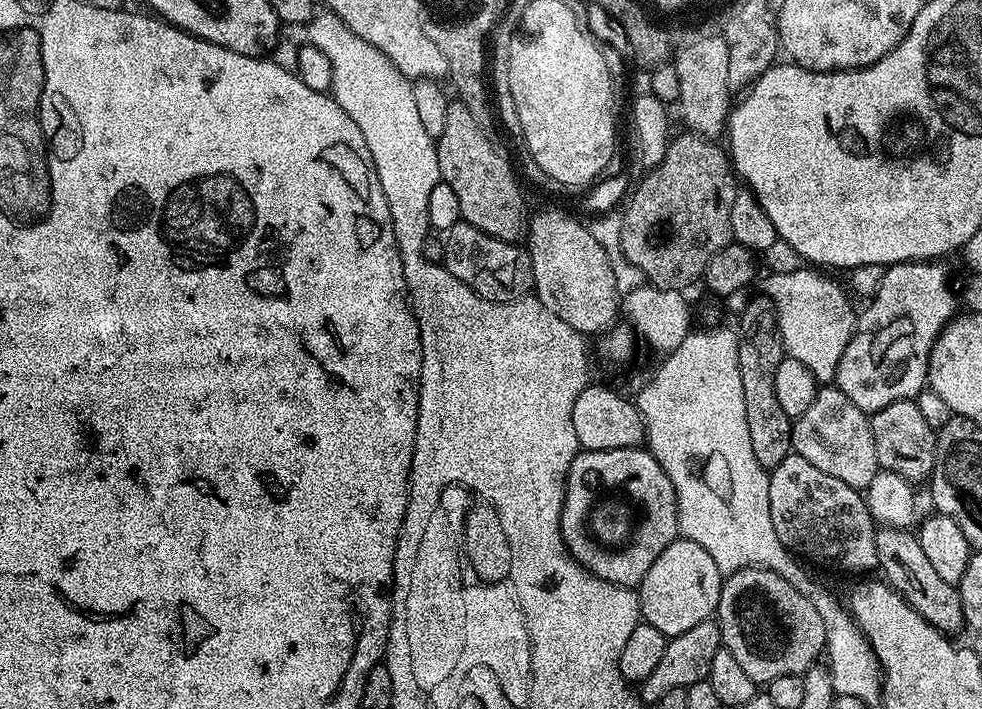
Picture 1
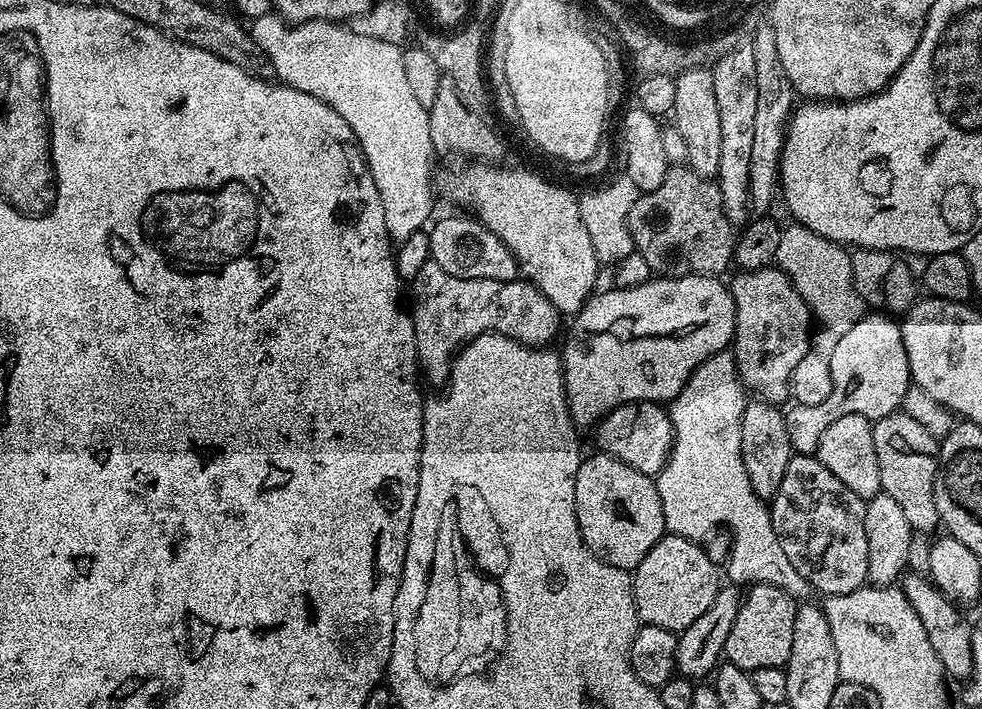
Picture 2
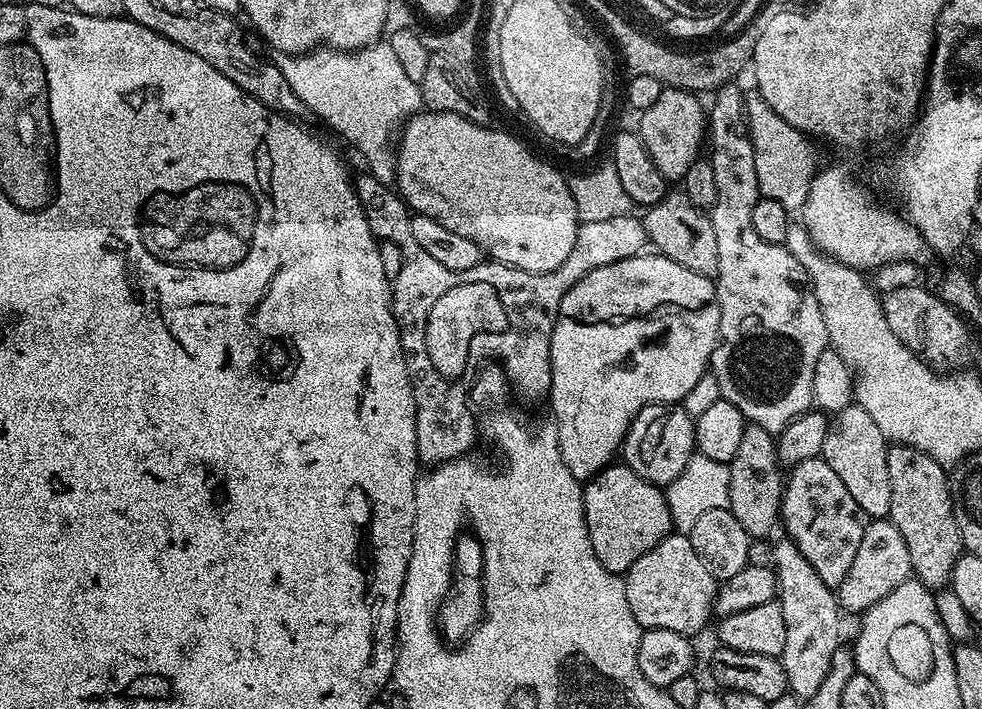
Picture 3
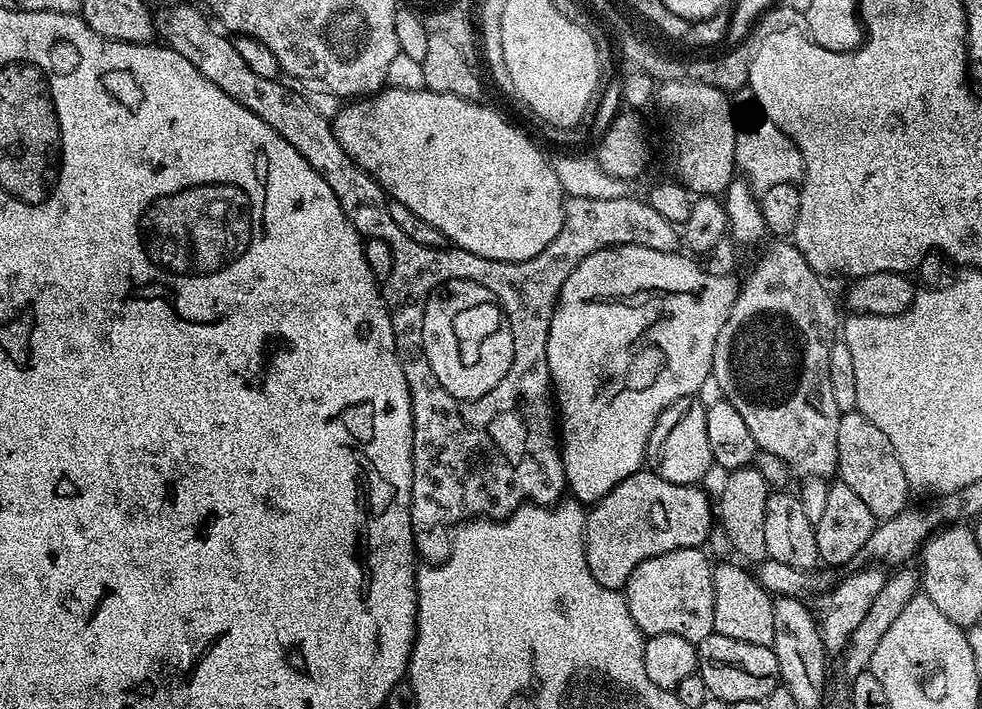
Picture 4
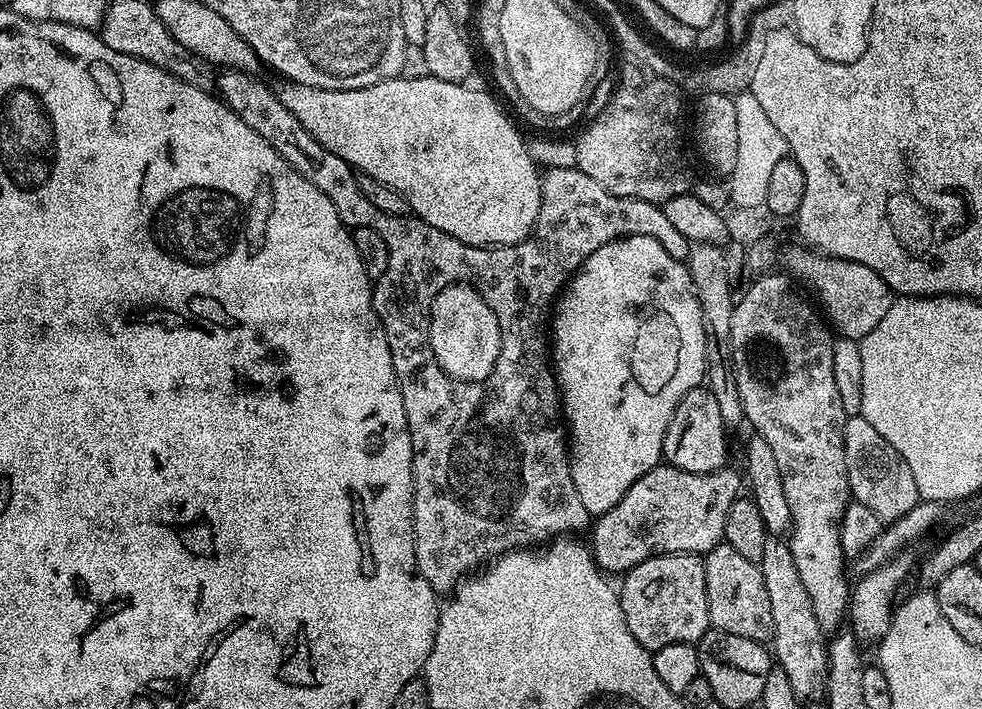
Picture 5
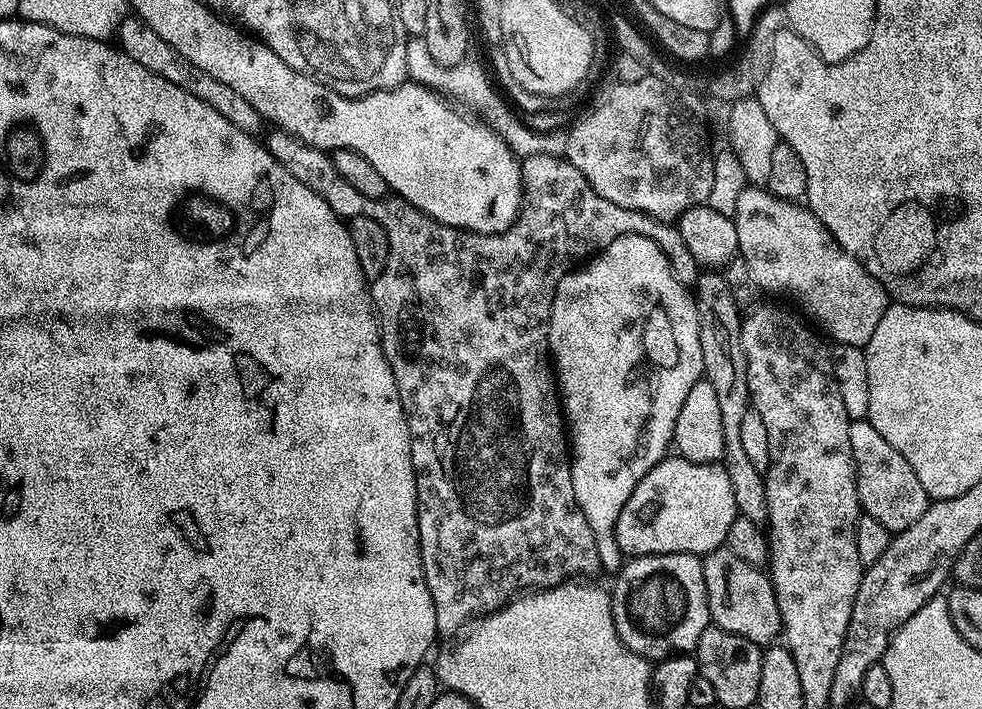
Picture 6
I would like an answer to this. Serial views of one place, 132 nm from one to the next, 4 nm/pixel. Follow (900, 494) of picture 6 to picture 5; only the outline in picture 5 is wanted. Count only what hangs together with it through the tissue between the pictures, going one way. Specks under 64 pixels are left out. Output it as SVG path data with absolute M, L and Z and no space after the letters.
M849 416L844 421L844 449L846 450L846 474L848 475L848 491L851 499L855 503L868 507L882 522L891 522L902 518L909 510L914 510L914 506L920 503L918 486L914 486L914 474L910 474L910 466L866 422L864 416Z

